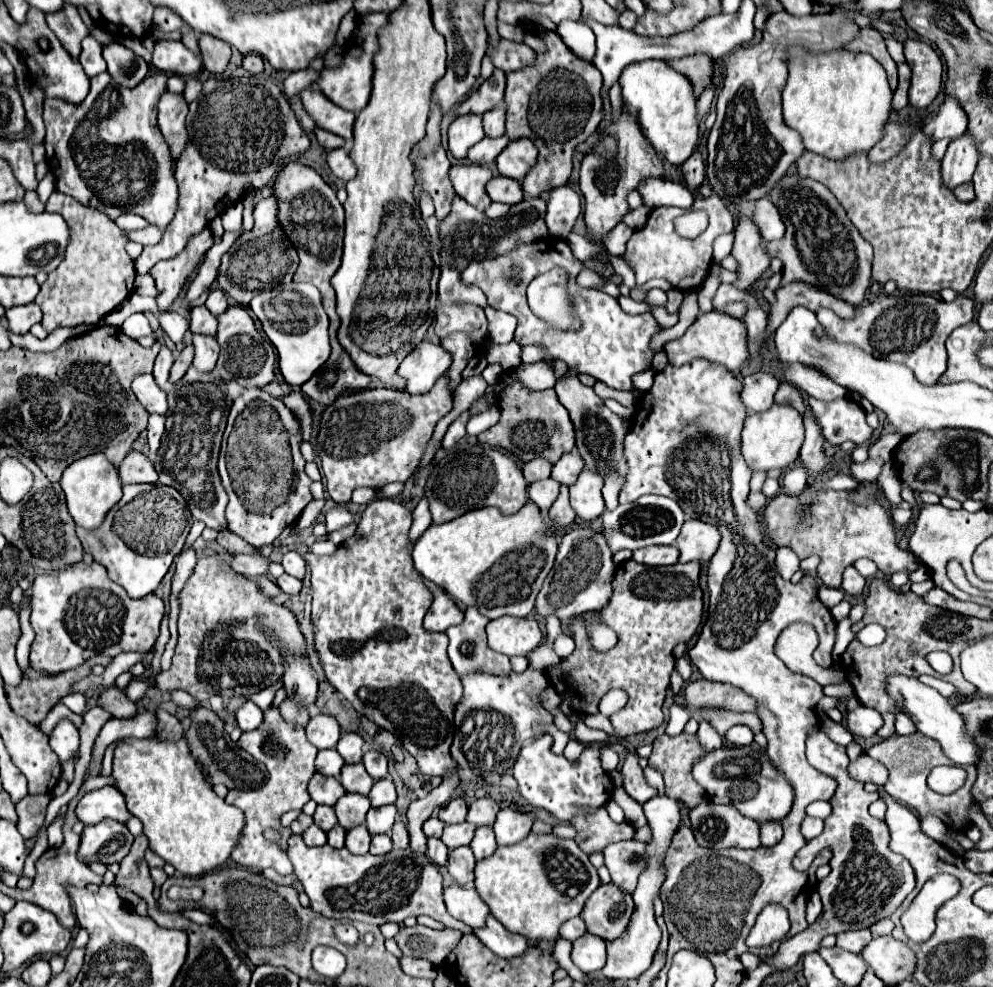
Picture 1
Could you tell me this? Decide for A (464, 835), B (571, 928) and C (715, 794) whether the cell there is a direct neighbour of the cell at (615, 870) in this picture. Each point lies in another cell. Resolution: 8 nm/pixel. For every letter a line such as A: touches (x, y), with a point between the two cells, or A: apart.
A: apart
B: apart
C: apart

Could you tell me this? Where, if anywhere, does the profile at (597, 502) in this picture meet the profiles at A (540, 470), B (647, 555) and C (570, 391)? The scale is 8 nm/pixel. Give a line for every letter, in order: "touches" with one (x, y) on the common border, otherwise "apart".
A: apart
B: apart
C: touches (602, 484)

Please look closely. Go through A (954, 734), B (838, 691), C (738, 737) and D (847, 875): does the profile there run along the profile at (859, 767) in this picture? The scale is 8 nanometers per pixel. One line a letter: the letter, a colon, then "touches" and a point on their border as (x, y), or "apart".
A: apart
B: apart
C: apart
D: touches (851, 776)

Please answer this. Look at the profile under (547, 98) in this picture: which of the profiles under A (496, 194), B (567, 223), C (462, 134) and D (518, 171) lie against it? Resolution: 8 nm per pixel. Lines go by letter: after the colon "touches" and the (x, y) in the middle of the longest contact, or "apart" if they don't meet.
A: touches (521, 189)
B: touches (558, 186)
C: apart
D: touches (537, 150)

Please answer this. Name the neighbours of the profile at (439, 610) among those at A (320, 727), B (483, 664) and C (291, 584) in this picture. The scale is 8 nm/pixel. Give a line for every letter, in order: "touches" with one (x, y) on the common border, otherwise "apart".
A: apart
B: touches (460, 622)
C: apart

